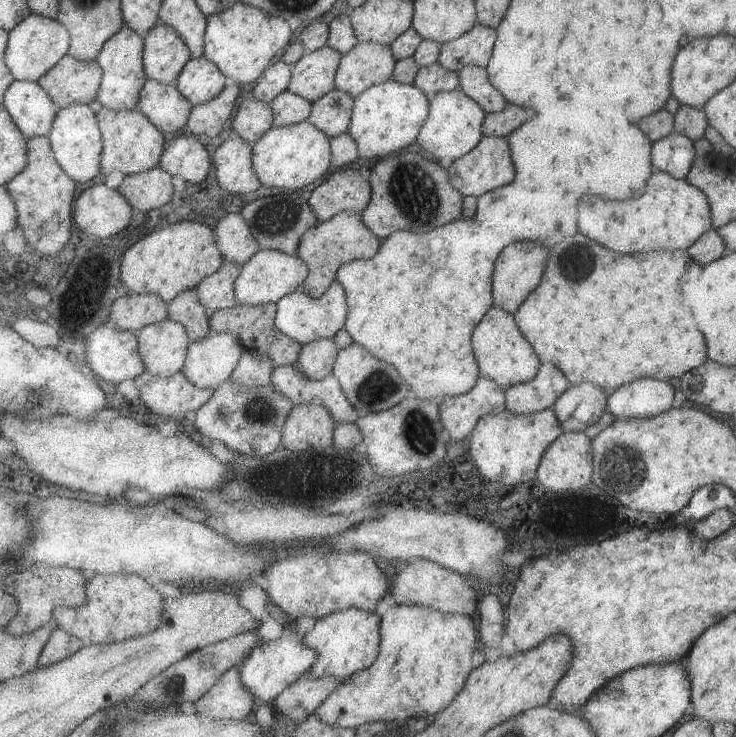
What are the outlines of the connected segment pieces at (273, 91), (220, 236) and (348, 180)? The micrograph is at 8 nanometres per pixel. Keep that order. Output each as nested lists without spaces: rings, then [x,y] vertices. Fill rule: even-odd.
[[[285,59],[277,60],[269,65],[264,75],[256,80],[256,85],[251,91],[251,96],[266,103],[272,103],[279,95],[287,91],[293,78],[294,67],[285,62]]]
[[[229,213],[215,227],[217,244],[226,261],[233,264],[248,263],[261,250],[257,237],[241,213]]]
[[[340,169],[312,191],[311,208],[322,222],[343,211],[362,214],[372,198],[371,179],[365,180],[359,170]]]

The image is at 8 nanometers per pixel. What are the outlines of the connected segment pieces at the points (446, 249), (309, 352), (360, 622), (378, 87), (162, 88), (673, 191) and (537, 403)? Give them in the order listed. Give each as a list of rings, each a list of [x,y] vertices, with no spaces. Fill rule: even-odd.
[[[489,190],[489,196],[485,196],[485,193],[483,193],[477,197],[473,218],[469,218],[469,220],[459,218],[424,233],[414,233],[409,232],[409,230],[394,232],[388,239],[383,240],[380,251],[375,258],[345,263],[337,272],[337,280],[344,284],[348,296],[349,314],[345,326],[348,334],[355,344],[365,346],[369,349],[369,352],[373,353],[373,356],[383,362],[393,364],[399,370],[401,376],[404,377],[405,382],[409,384],[412,397],[417,397],[419,400],[437,401],[444,396],[464,395],[465,392],[471,391],[476,383],[478,366],[475,353],[472,351],[471,335],[477,324],[479,324],[481,317],[492,307],[491,274],[495,258],[497,258],[501,249],[510,243],[509,240],[513,241],[513,236],[505,236],[505,228],[500,225],[500,217],[505,216],[505,208],[517,208],[517,203],[523,204],[523,202],[527,202],[527,196],[521,196],[521,200],[509,200],[509,196],[497,196],[497,192]]]
[[[316,340],[311,344],[303,345],[297,364],[309,378],[320,381],[334,374],[339,355],[340,350],[335,340]]]
[[[357,608],[334,612],[324,619],[316,620],[312,630],[304,636],[305,644],[317,650],[317,660],[311,668],[311,674],[315,678],[333,676],[343,682],[351,679],[357,672],[371,668],[381,652],[381,620],[379,614]]]
[[[395,80],[373,85],[356,98],[348,133],[355,138],[361,158],[384,158],[416,142],[427,116],[425,93],[416,85]]]
[[[148,79],[138,109],[164,133],[183,133],[187,129],[194,104],[175,84]]]
[[[657,172],[651,176],[641,200],[603,200],[597,196],[581,196],[577,200],[577,228],[583,236],[599,242],[601,246],[635,254],[647,250],[686,250],[703,232],[712,227],[707,197],[685,179],[675,180],[669,174]],[[641,202],[641,204],[639,204]]]
[[[550,362],[540,363],[533,380],[504,389],[505,411],[526,415],[550,409],[570,382]]]

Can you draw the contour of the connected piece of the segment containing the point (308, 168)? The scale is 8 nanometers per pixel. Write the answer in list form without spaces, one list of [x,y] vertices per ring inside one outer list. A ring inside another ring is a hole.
[[[310,120],[273,127],[253,146],[253,168],[263,186],[279,187],[284,190],[301,190],[321,180],[333,167],[332,138],[321,132]]]

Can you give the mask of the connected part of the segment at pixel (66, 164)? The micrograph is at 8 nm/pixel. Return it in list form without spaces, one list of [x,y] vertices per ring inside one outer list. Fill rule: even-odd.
[[[73,104],[67,108],[61,108],[56,116],[53,130],[49,134],[52,140],[56,158],[69,176],[78,184],[85,184],[93,180],[99,172],[102,172],[102,155],[104,154],[104,133],[100,127],[100,120],[93,108],[87,104]]]

